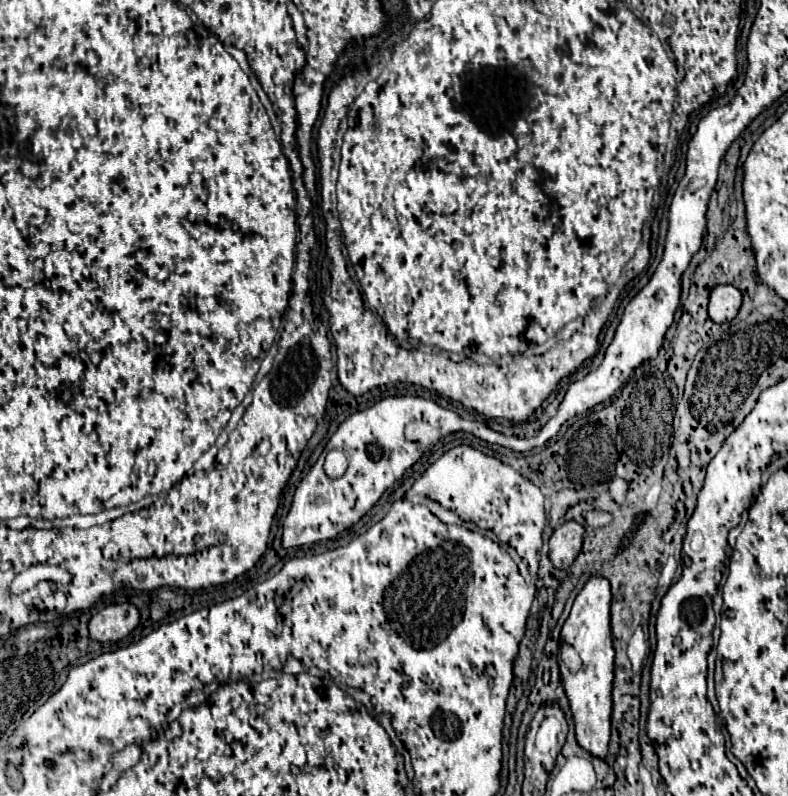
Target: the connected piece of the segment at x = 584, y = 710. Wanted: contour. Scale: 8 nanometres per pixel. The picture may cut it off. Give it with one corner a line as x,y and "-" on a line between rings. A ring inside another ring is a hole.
592,575
582,591
576,595
572,611
562,627
562,641
572,645
582,659
582,669
578,673
570,673
568,667
560,663
560,675
576,727
576,741
582,749
600,759
608,753
612,715
614,649
610,633
610,597
610,583
600,575

